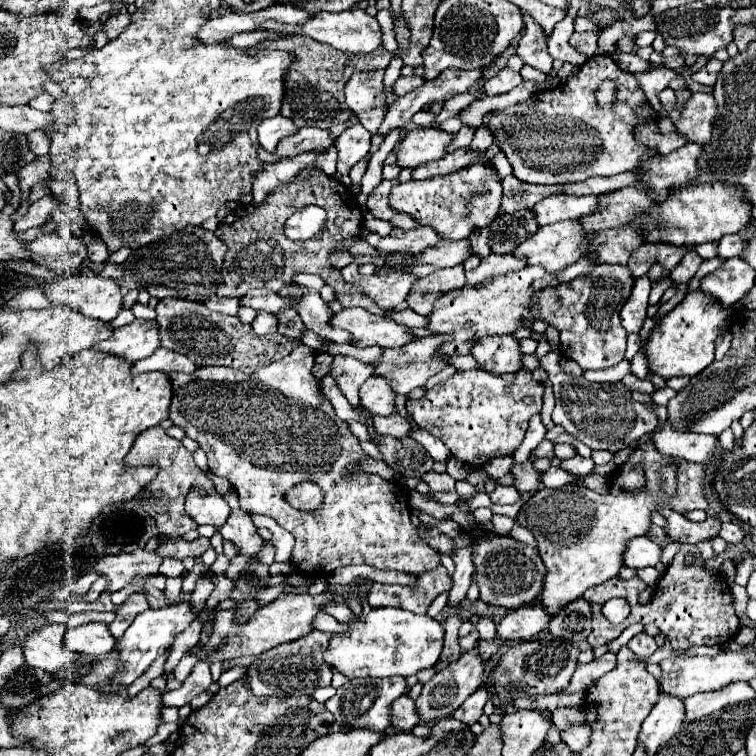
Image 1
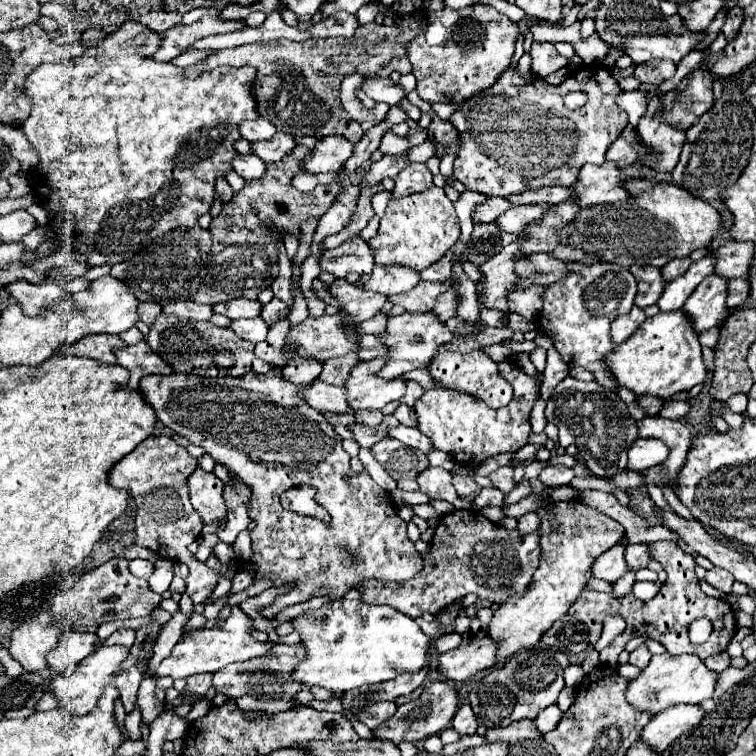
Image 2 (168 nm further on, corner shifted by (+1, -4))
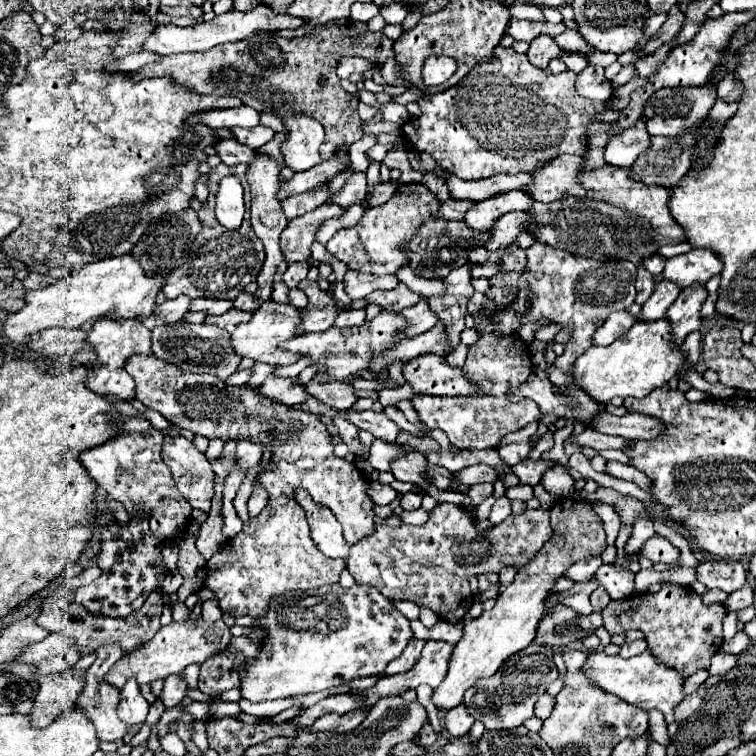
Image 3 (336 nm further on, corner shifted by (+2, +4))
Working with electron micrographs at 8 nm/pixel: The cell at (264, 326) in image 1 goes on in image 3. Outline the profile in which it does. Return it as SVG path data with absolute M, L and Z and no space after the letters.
M228 310L226 314L220 314L220 316L206 316L204 318L204 324L214 324L214 326L220 326L224 328L226 332L232 332L238 324L242 322L248 322L252 318L250 312L240 312L240 310Z

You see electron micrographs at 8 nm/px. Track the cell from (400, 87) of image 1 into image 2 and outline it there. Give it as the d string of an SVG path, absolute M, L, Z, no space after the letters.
M367 78L367 82L363 84L363 92L373 98L375 102L385 102L389 106L393 104L401 104L401 100L405 100L405 90L399 84L393 84L391 78Z

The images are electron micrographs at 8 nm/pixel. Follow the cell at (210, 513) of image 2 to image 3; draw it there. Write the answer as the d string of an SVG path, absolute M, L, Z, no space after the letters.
M166 434L162 458L172 470L172 478L190 506L208 512L214 496L214 470L206 456L184 436Z

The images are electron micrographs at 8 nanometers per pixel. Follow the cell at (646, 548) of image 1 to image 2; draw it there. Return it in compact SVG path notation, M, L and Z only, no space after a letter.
M617 544L613 546L613 550L601 554L601 558L597 558L597 562L593 564L593 576L607 582L615 582L625 576L629 572L629 566L625 562L625 548L625 544Z

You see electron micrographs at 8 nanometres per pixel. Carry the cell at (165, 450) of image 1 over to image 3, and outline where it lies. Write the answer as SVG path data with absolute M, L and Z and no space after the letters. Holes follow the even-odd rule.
M156 428L146 432L122 432L96 448L88 448L78 460L88 476L112 498L122 502L130 514L134 514L134 506L152 512L150 528L160 540L174 540L188 526L192 506L178 492L168 466L160 458L162 442L164 432ZM118 468L124 468L124 474L118 474Z

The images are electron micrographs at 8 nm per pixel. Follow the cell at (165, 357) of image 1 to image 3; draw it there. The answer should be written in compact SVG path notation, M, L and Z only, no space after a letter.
M98 318L92 326L92 330L86 334L86 342L94 348L96 358L88 364L92 370L86 378L86 386L108 398L108 400L132 400L134 398L134 382L124 370L124 362L132 354L152 354L150 350L150 330L144 328L138 320L112 320L112 318Z

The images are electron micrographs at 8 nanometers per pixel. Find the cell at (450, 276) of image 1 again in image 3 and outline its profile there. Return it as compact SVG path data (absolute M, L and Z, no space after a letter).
M398 284L394 290L390 292L384 292L384 290L378 290L378 292L372 292L366 300L368 304L376 304L380 306L382 310L392 310L392 312L400 312L406 308L414 306L419 300L421 295L410 290L404 284Z

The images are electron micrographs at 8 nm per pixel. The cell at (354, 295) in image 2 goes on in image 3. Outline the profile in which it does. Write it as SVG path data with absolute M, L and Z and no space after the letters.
M308 278L298 284L298 288L308 296L308 304L302 308L302 322L296 328L296 336L308 334L308 332L324 332L334 324L334 318L338 316L338 308L334 300L328 296L328 292L322 292L316 282L310 282Z

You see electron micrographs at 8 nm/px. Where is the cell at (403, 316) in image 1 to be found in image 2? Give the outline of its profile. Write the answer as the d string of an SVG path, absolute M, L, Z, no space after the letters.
M378 313L373 318L359 324L361 334L380 334L385 332L387 327L388 314Z

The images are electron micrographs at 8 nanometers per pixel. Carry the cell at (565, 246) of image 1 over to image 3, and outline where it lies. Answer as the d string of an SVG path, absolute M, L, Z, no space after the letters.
M466 264L460 266L456 270L452 270L448 276L438 278L444 282L446 292L442 296L428 296L428 306L430 310L438 316L438 320L442 320L446 324L446 332L448 332L448 350L444 352L450 354L458 342L460 342L460 332L464 330L464 316L466 316L466 304L470 294L474 292L472 284L470 284L470 270L474 268L474 264Z

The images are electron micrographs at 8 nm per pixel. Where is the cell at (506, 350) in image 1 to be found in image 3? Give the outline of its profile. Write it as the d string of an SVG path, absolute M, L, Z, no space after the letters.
M424 354L406 362L402 366L402 374L414 394L432 396L478 394L478 388L466 378L462 368L448 366L446 358L436 354Z

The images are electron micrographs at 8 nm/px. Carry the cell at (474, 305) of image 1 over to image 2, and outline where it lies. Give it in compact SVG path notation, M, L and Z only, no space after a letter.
M405 312L401 316L391 316L387 322L387 334L381 334L381 342L389 346L389 354L387 354L389 360L379 374L383 378L397 378L417 368L429 368L433 356L441 348L445 348L445 344L449 344L453 336L455 334L449 330L449 326L443 320L439 320L433 312L419 312L419 314Z

